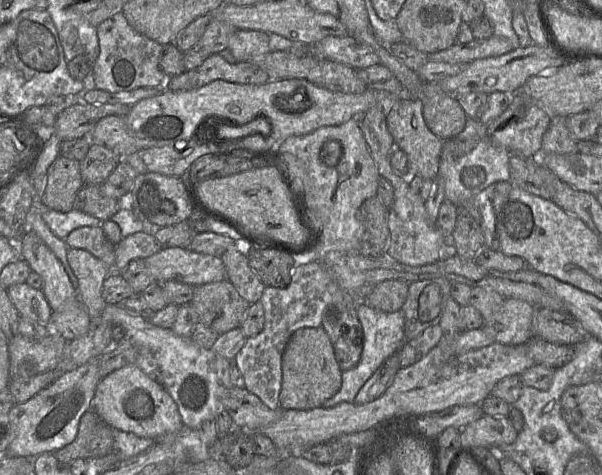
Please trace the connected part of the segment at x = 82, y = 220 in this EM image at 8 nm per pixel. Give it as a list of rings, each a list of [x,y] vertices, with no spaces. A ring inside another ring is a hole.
[[[75,208],[68,212],[50,209],[42,214],[42,219],[51,231],[62,240],[65,240],[68,234],[76,228],[83,226],[102,228],[103,223],[101,219],[95,218]]]

